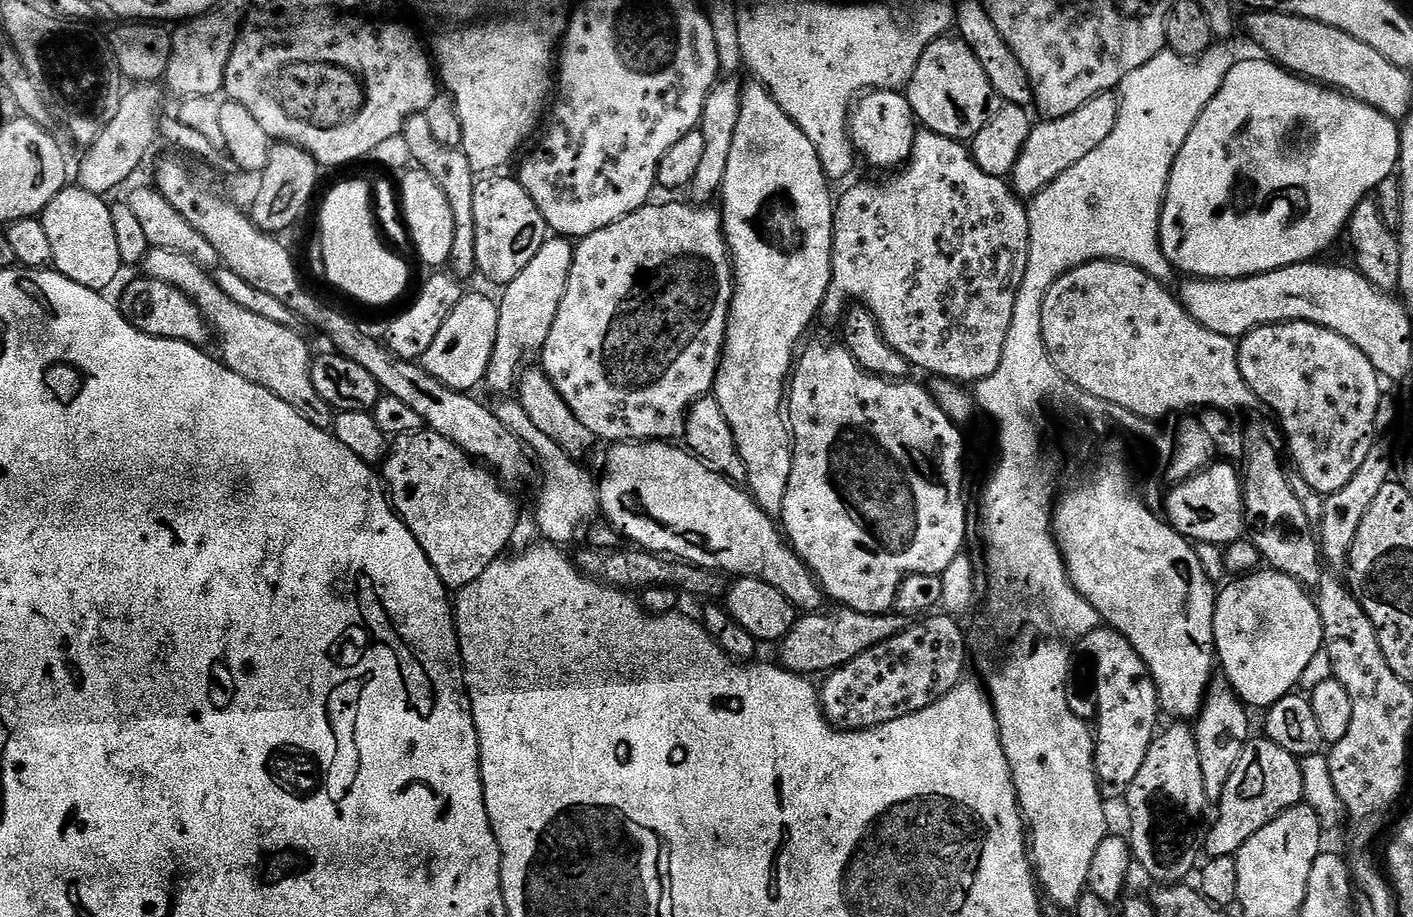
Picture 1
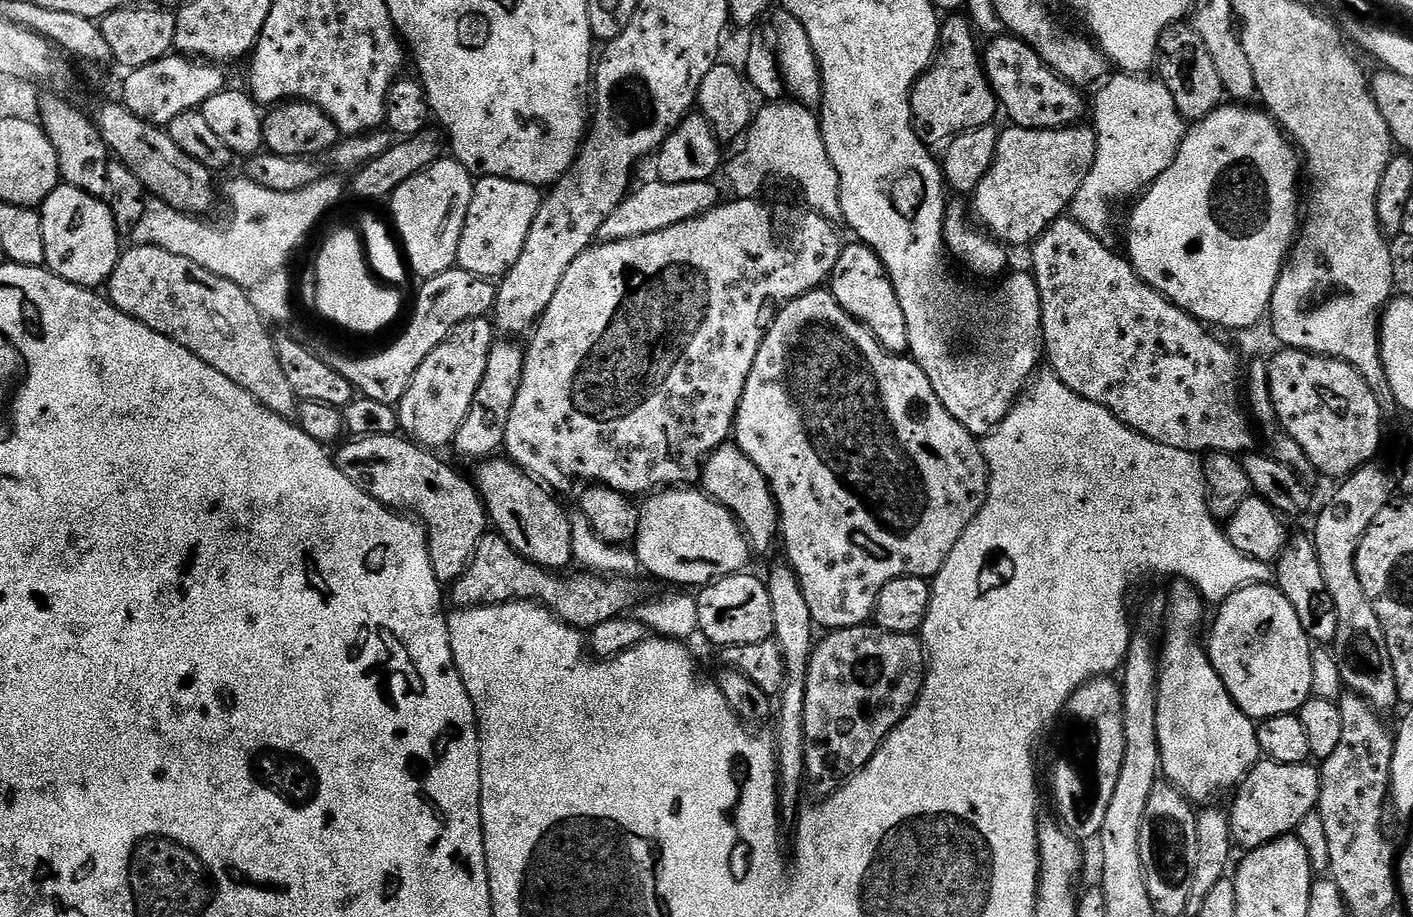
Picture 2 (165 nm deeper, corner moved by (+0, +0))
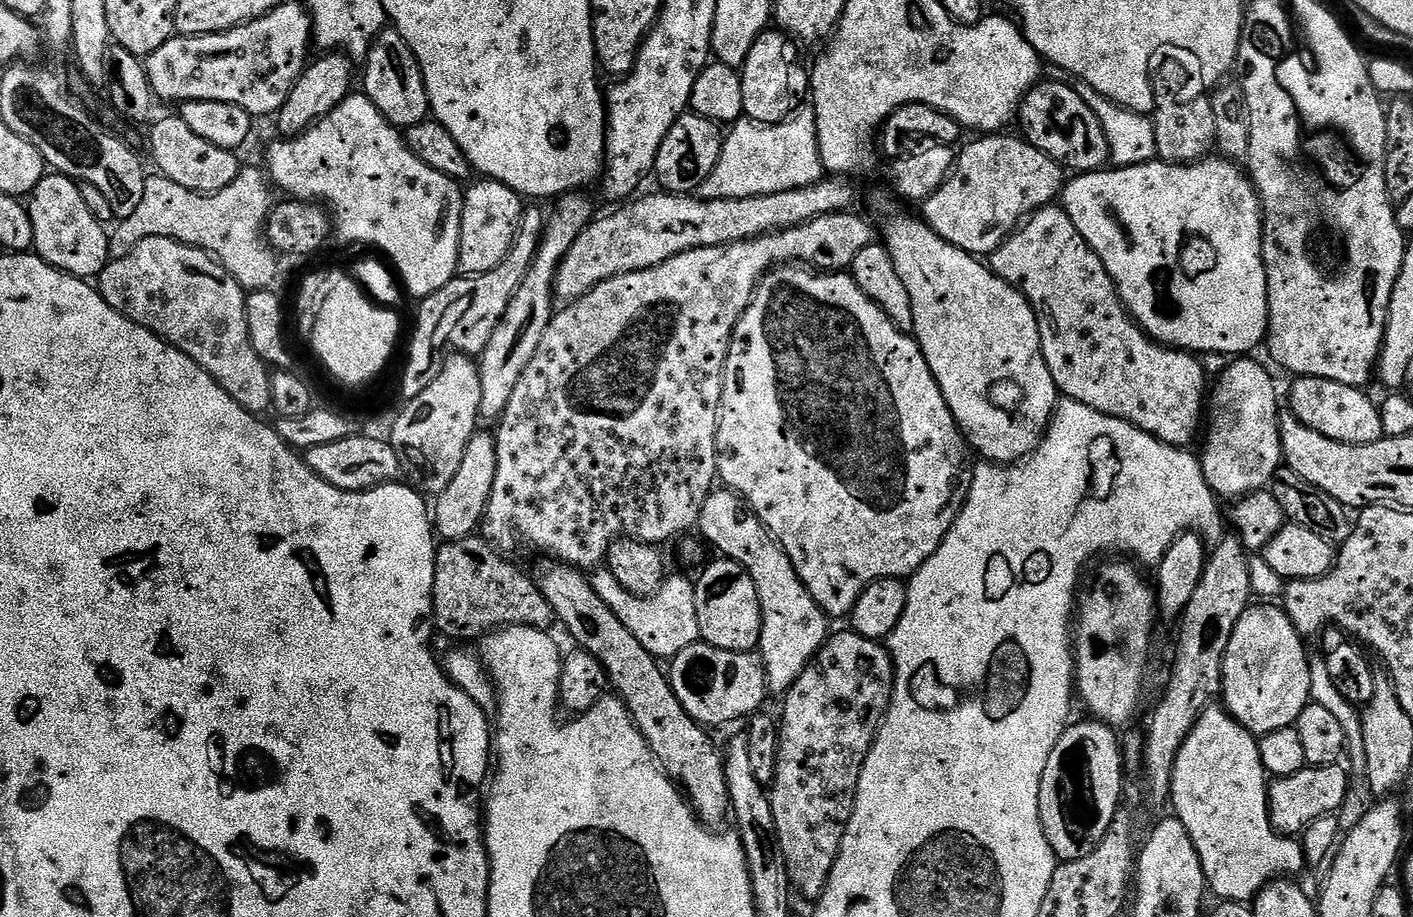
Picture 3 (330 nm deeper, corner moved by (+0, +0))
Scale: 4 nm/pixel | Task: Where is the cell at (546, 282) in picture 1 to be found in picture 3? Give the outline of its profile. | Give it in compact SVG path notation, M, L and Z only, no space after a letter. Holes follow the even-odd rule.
M477 430L466 446L462 466L447 488L439 493L434 504L434 531L441 541L465 540L481 527L488 503L494 490L494 478L498 474L496 437L491 431Z

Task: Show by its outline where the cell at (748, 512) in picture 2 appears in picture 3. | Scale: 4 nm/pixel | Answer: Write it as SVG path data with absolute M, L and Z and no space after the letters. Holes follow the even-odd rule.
M716 490L708 497L708 501L702 506L698 532L709 545L713 544L717 548L719 555L725 560L738 562L754 578L754 586L758 590L758 602L760 603L760 613L762 614L762 630L760 631L760 642L758 651L761 660L764 661L764 669L768 675L769 693L786 694L794 686L796 679L806 670L806 666L820 653L820 647L828 641L830 635L830 618L810 598L806 586L798 578L790 558L782 550L779 542L768 533L768 528L761 520L746 507L743 496L739 496L731 490Z

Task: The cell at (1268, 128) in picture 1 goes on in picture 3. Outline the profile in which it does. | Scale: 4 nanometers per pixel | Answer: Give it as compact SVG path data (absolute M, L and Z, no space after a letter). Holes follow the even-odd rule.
M1212 154L1195 164L1166 164L1157 158L1146 164L1131 164L1125 168L1112 166L1099 172L1081 172L1065 183L1062 207L1070 222L1074 222L1078 234L1082 234L1094 254L1098 254L1102 266L1106 266L1110 278L1116 283L1116 293L1120 295L1128 315L1152 339L1168 345L1169 348L1179 348L1193 354L1221 352L1227 358L1251 353L1248 352L1251 348L1256 348L1259 344L1261 347L1265 343L1268 334L1268 275L1264 269L1264 209L1260 207L1256 185L1239 163Z

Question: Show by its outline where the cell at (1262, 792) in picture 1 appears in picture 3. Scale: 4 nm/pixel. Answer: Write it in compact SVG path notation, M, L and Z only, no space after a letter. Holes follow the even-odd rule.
M1343 763L1325 768L1306 766L1298 774L1277 776L1268 786L1268 809L1272 829L1282 836L1299 837L1318 818L1339 813L1348 796L1348 772Z

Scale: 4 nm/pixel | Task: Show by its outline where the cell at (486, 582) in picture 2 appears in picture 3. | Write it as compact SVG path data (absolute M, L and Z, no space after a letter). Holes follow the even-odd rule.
M480 534L437 547L432 618L439 635L441 632L452 640L476 642L489 632L510 626L551 629L554 617L550 602L546 602L535 579L508 560L511 559Z

